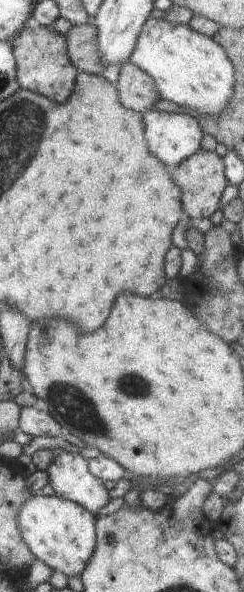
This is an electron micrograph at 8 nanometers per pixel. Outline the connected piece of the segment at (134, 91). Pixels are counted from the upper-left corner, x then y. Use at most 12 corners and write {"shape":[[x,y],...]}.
{"shape":[[131,62],[114,84],[123,108],[152,110],[155,82]]}

